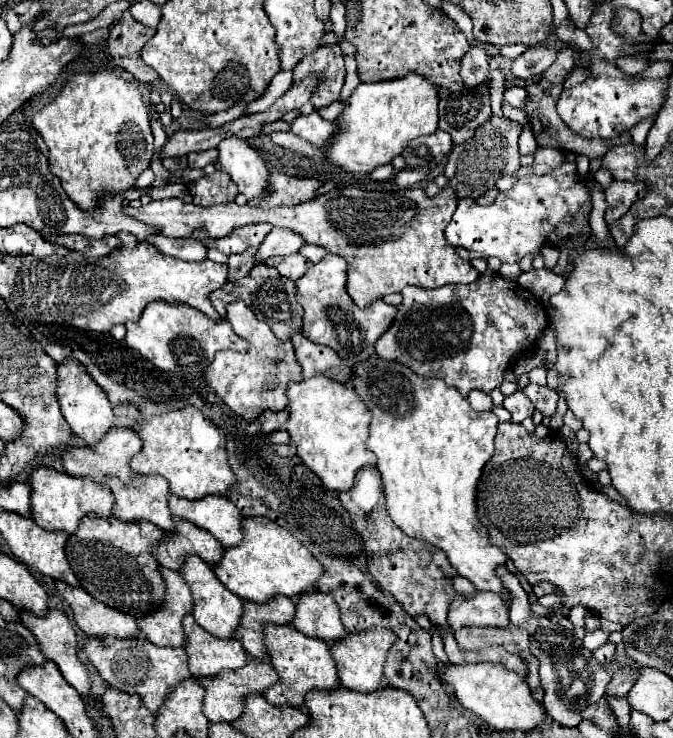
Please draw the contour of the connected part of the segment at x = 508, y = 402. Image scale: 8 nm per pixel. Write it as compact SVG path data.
M515 391L513 395L505 397L503 407L511 413L513 423L521 423L525 417L531 417L535 411L535 407L529 403L529 399L525 397L523 391Z

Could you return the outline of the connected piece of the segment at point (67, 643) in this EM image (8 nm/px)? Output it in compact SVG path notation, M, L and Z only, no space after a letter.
M49 609L43 617L33 615L31 611L19 611L19 621L35 635L41 653L45 655L45 659L51 659L57 663L59 671L63 673L65 681L71 683L79 693L89 693L89 671L83 663L77 661L77 641L75 641L75 629L71 625L71 621L67 619L67 615L59 609Z

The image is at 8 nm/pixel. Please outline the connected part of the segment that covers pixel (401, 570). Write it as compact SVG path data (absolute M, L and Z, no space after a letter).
M363 467L357 473L355 485L349 491L339 493L339 501L349 511L353 525L363 539L367 569L381 591L393 595L393 599L407 611L407 615L427 615L433 625L449 629L447 609L455 597L453 577L457 571L451 567L443 551L417 539L409 539L397 525L391 523L385 509L385 493L379 471L375 467Z

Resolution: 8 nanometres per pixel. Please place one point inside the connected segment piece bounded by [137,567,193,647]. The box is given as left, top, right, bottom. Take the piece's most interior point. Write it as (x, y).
(163, 628)

